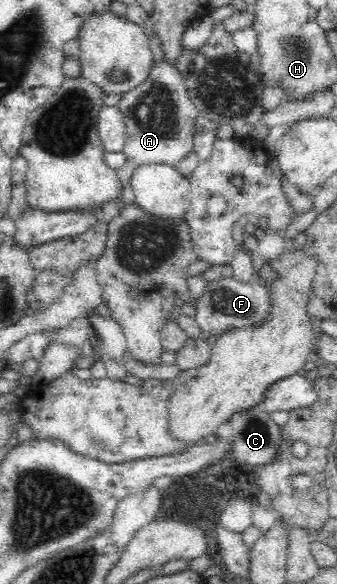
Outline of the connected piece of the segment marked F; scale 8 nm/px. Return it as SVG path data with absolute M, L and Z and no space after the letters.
M221 277L217 281L207 281L202 295L195 299L195 315L197 324L201 330L207 331L212 335L221 335L228 330L236 328L249 328L259 326L265 322L269 307L273 300L269 298L269 290L261 281L241 281L231 277Z

